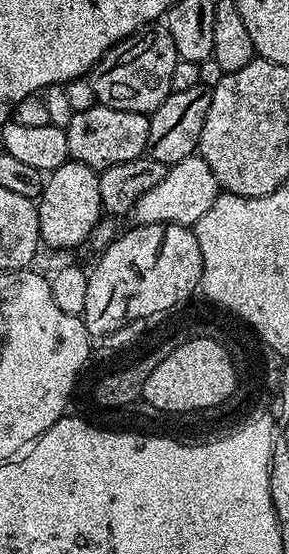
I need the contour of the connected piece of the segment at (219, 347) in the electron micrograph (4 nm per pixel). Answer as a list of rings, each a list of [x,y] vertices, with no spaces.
[[[191,337],[190,341],[177,348],[148,376],[146,394],[154,406],[170,406],[170,410],[187,410],[193,406],[210,406],[230,394],[230,386],[238,377],[235,363],[225,345],[217,338]]]

